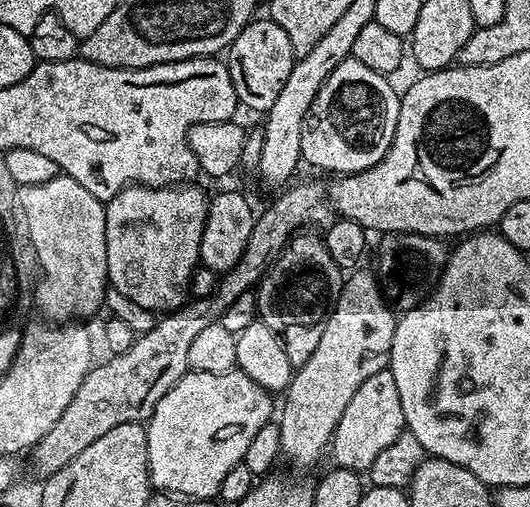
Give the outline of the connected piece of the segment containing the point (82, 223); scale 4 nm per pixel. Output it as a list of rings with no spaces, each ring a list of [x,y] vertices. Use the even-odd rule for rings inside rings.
[[[63,174],[50,178],[50,182],[42,182],[42,186],[26,186],[19,189],[19,203],[21,209],[24,209],[27,215],[27,225],[29,226],[29,240],[32,243],[34,250],[37,252],[37,262],[42,263],[47,272],[47,280],[44,283],[44,288],[40,288],[40,303],[35,306],[41,313],[44,313],[43,319],[48,322],[76,322],[80,316],[92,316],[106,300],[106,289],[109,287],[108,279],[108,263],[106,262],[106,218],[104,210],[106,207],[105,201],[94,198],[94,194],[90,194],[90,190],[86,190],[86,186],[78,186],[78,182],[74,182],[74,178]]]

